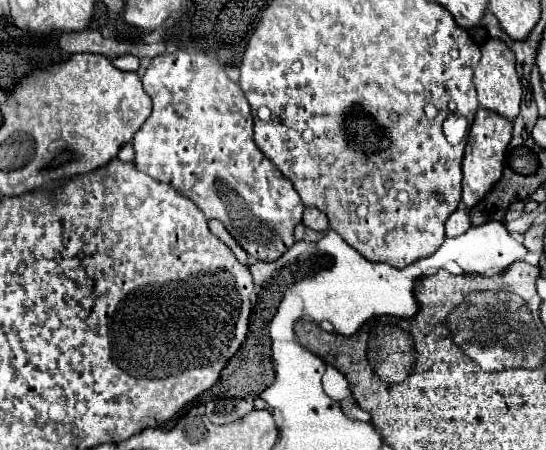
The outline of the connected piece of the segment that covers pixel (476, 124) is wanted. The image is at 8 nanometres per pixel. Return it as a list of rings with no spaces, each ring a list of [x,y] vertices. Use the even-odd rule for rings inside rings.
[[[485,108],[477,110],[475,120],[469,128],[467,136],[469,144],[465,146],[465,156],[463,156],[463,202],[467,204],[467,208],[473,208],[501,178],[507,144],[511,142],[511,126],[513,124],[501,118],[499,114],[493,114]]]

